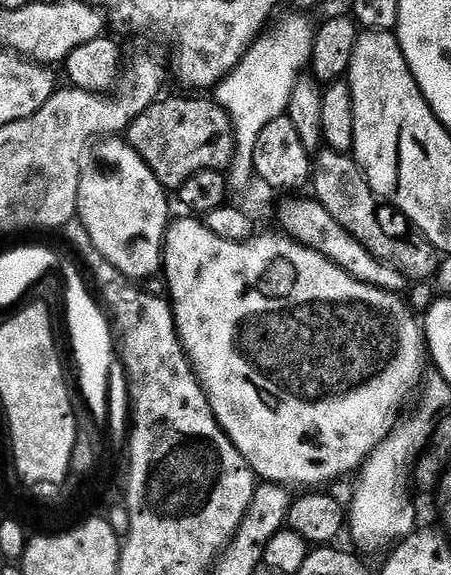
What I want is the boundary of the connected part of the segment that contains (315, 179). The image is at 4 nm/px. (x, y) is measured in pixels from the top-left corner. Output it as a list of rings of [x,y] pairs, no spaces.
[[[330,147],[317,151],[311,161],[310,188],[316,191],[313,192],[315,199],[320,201],[330,217],[361,243],[374,259],[389,264],[408,278],[427,274],[428,256],[414,241],[399,240],[398,237],[380,229],[380,224],[372,213],[372,203],[377,203],[378,197],[368,185],[367,175],[349,153],[336,152]]]

